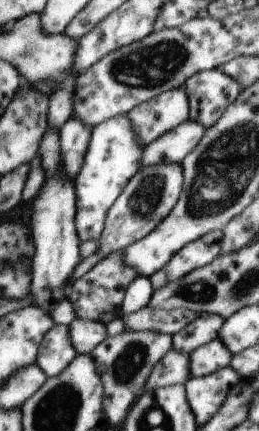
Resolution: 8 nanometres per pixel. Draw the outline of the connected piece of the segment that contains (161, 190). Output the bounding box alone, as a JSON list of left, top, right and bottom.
[67,161,183,288]

